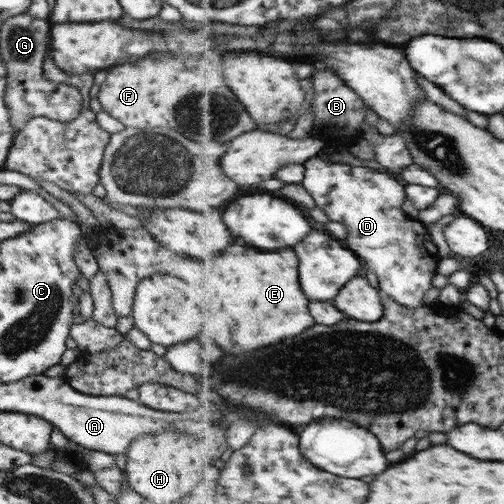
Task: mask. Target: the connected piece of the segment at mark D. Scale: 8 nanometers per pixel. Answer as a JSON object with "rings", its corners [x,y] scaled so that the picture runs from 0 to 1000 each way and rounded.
{"rings":[[[633,310],[615,315],[603,329],[607,347],[599,367],[621,389],[629,411],[647,423],[653,438],[675,440],[688,452],[683,482],[720,516],[722,538],[748,548],[754,575],[812,611],[845,607],[839,603],[839,591],[843,579],[855,575],[855,552],[867,544],[867,524],[875,512],[873,494],[861,482],[849,448],[831,435],[808,429],[808,421],[800,417],[808,393],[806,371],[778,353],[772,341],[758,343],[740,333],[653,323]]]}

